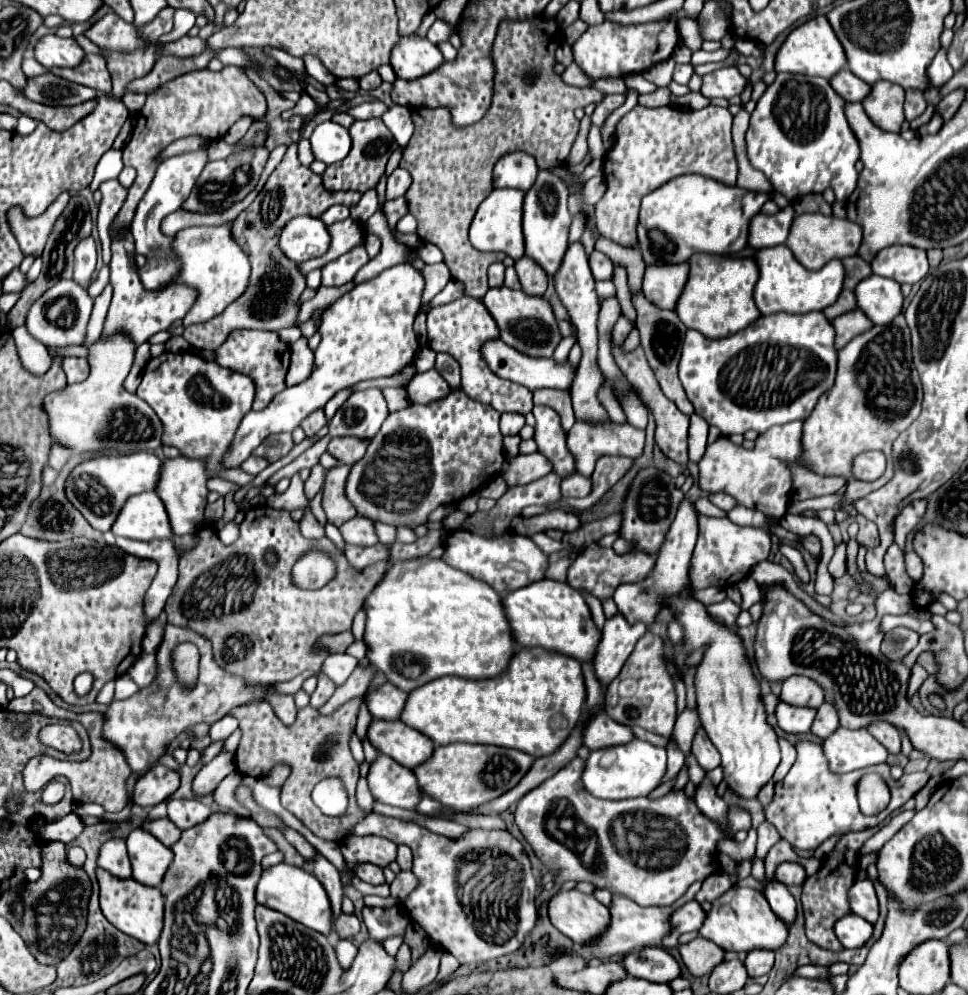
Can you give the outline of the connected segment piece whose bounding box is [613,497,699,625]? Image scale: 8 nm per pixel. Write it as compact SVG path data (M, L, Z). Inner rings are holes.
M685 497L679 503L675 521L673 521L673 525L671 525L671 529L667 533L667 541L663 543L663 549L661 549L661 553L657 557L657 563L655 563L655 569L651 571L651 575L641 583L625 583L625 585L619 585L613 591L613 601L617 603L617 609L623 613L623 617L629 623L643 621L645 625L651 625L655 615L661 609L661 601L667 595L681 593L687 587L687 567L689 567L693 547L695 547L695 541L697 541L697 527L699 527L697 517L699 517L699 513L695 509L695 503Z

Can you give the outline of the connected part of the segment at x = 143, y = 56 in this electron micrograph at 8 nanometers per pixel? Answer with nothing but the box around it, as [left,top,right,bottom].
[105,47,155,99]

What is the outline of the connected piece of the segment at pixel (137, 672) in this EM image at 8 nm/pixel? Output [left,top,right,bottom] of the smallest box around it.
[127,653,157,687]

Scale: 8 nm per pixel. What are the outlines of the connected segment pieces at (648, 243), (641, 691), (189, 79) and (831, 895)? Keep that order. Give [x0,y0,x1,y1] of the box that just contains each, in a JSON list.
[[639,175,767,265],[605,633,677,737],[113,65,267,227],[801,798,915,953]]

